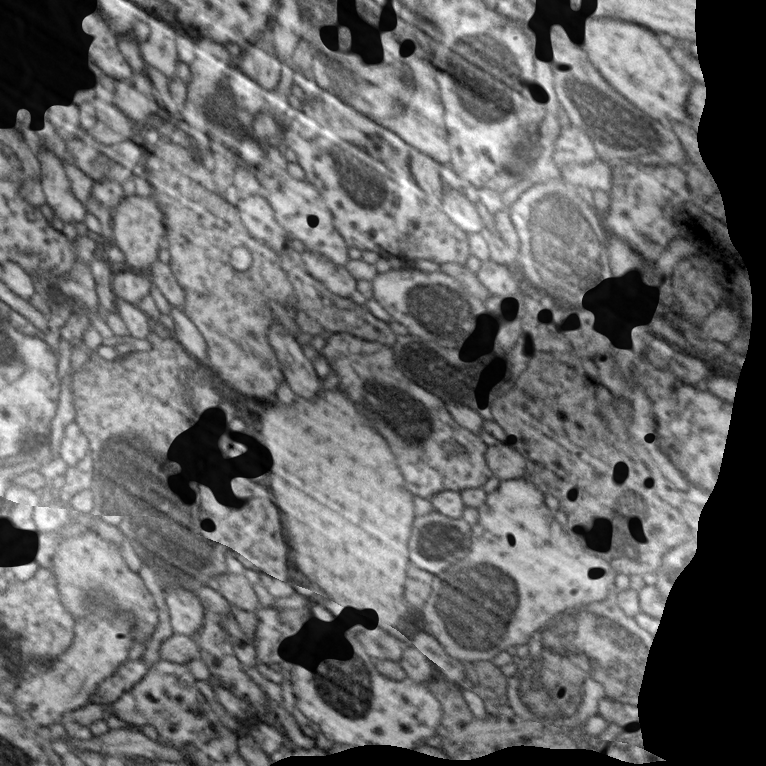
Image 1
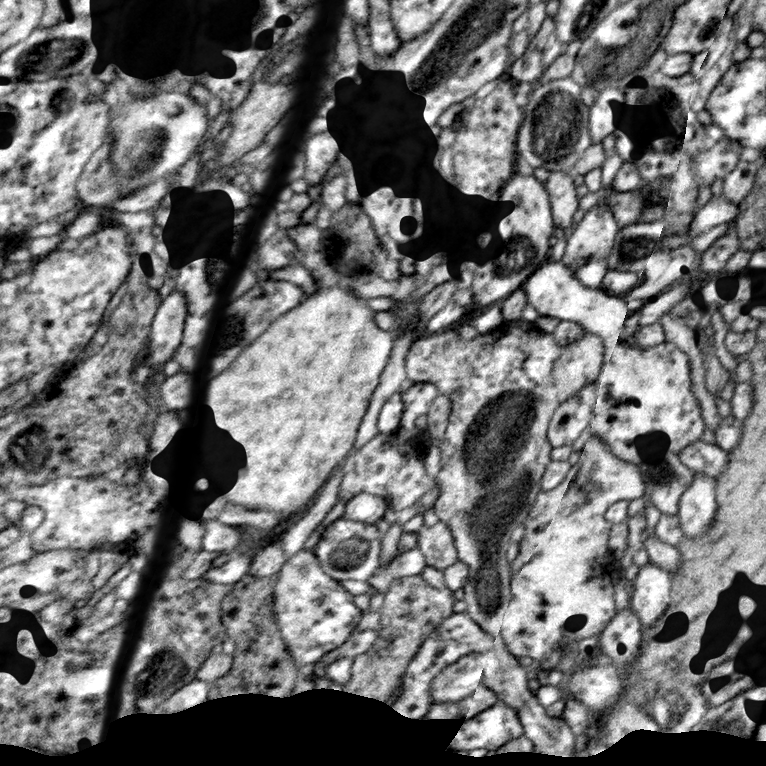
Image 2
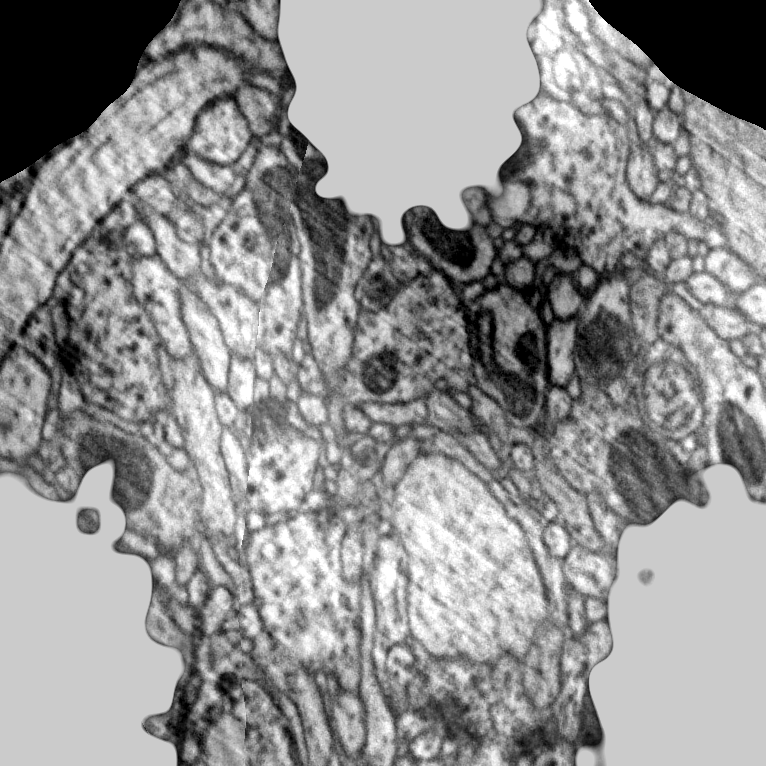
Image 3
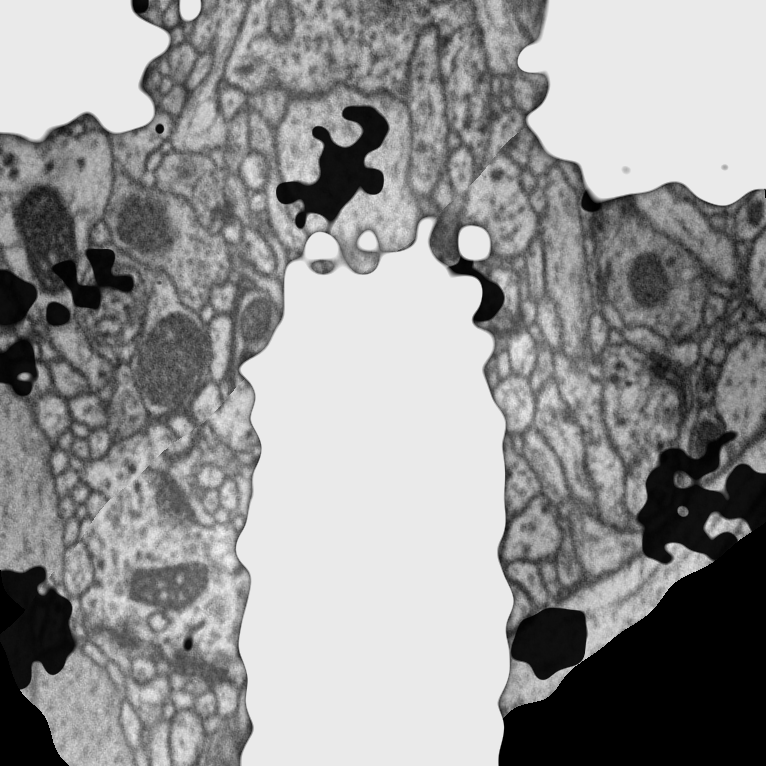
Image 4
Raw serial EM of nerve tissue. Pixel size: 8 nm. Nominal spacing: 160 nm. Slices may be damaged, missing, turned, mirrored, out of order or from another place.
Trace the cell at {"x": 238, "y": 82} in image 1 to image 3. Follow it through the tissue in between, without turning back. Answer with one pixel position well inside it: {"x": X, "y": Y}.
{"x": 269, "y": 208}

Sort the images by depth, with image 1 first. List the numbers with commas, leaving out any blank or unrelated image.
1, 2, 3, 4

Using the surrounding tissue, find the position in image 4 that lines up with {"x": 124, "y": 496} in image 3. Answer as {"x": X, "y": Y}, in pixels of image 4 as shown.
{"x": 650, "y": 269}

